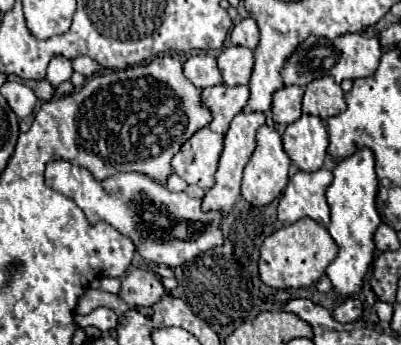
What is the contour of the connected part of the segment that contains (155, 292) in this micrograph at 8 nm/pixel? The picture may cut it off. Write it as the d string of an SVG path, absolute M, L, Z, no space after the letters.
M134 268L132 272L128 272L118 292L118 296L126 304L138 306L138 308L150 308L164 294L166 294L166 288L162 286L160 278L146 268Z

